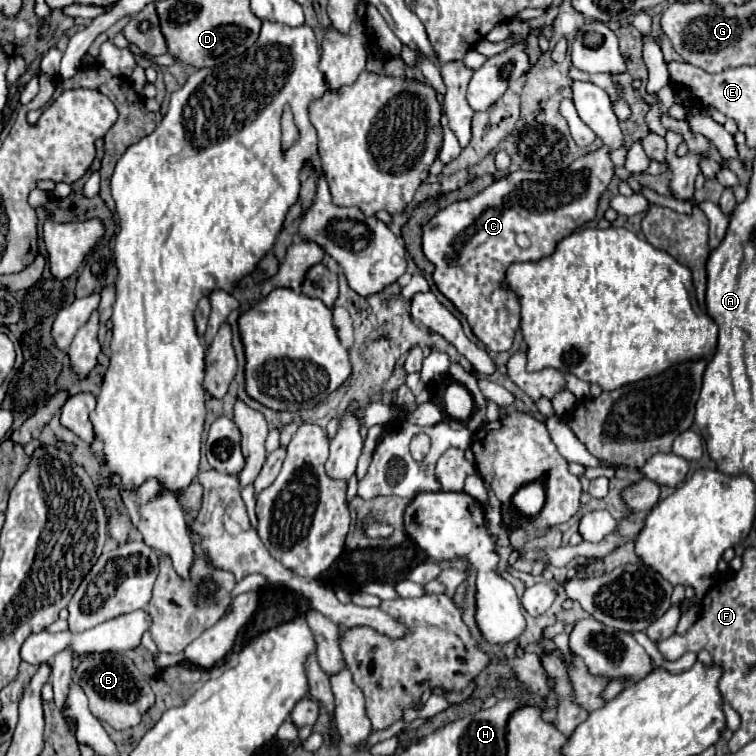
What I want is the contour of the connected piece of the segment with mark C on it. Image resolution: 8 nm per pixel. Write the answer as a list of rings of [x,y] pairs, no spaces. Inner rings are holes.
[[[572,80],[570,88],[580,118],[602,138],[598,150],[576,158],[564,172],[512,172],[494,180],[478,196],[440,210],[424,226],[422,250],[436,266],[434,282],[438,290],[466,316],[472,332],[492,352],[510,350],[520,326],[520,300],[504,284],[508,266],[550,256],[560,240],[596,218],[600,194],[614,176],[610,152],[624,144],[608,94],[590,82]],[[520,240],[526,240],[526,246],[520,246]]]

